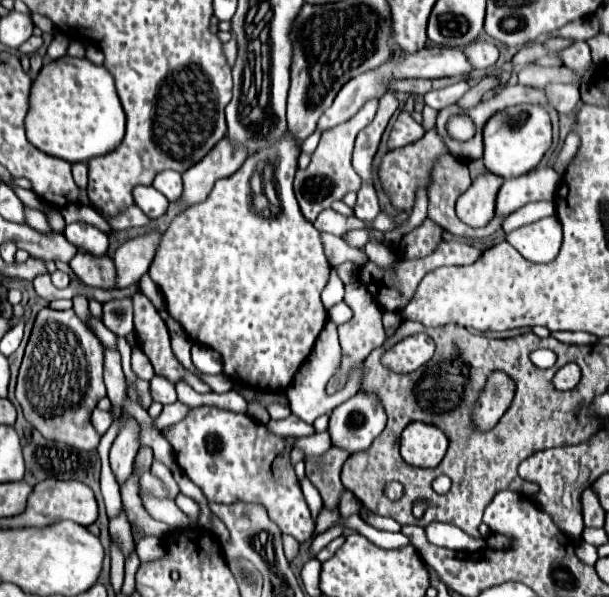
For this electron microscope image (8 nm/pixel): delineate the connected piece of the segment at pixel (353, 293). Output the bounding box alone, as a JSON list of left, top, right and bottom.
[326,283,385,395]

